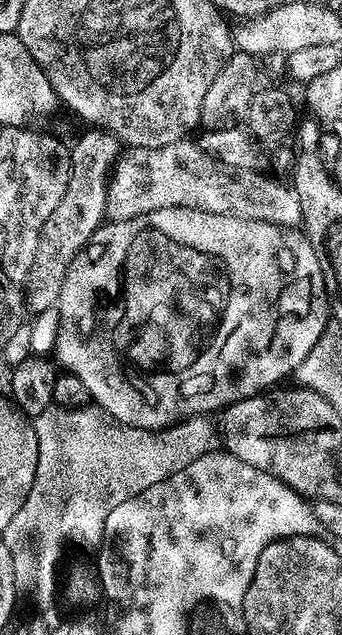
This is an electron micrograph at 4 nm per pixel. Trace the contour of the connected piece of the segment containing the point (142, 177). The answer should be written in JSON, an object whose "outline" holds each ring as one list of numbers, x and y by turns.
{"outline":[[185,139,178,143,166,143,166,147,131,147,125,148,116,158,107,178,108,221,125,221,138,215,146,215,150,211,162,211,170,207,186,207,207,213,229,213,238,219,261,221,271,225,296,227,300,225,298,195,290,187,279,189,274,182,262,173,253,169,235,169,226,167,226,163,218,163,206,151,200,149,195,140]]}

